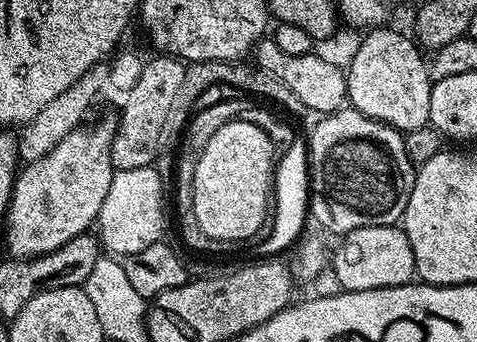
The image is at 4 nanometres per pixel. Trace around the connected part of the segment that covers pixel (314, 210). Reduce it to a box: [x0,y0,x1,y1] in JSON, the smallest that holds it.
[309,106,417,234]

